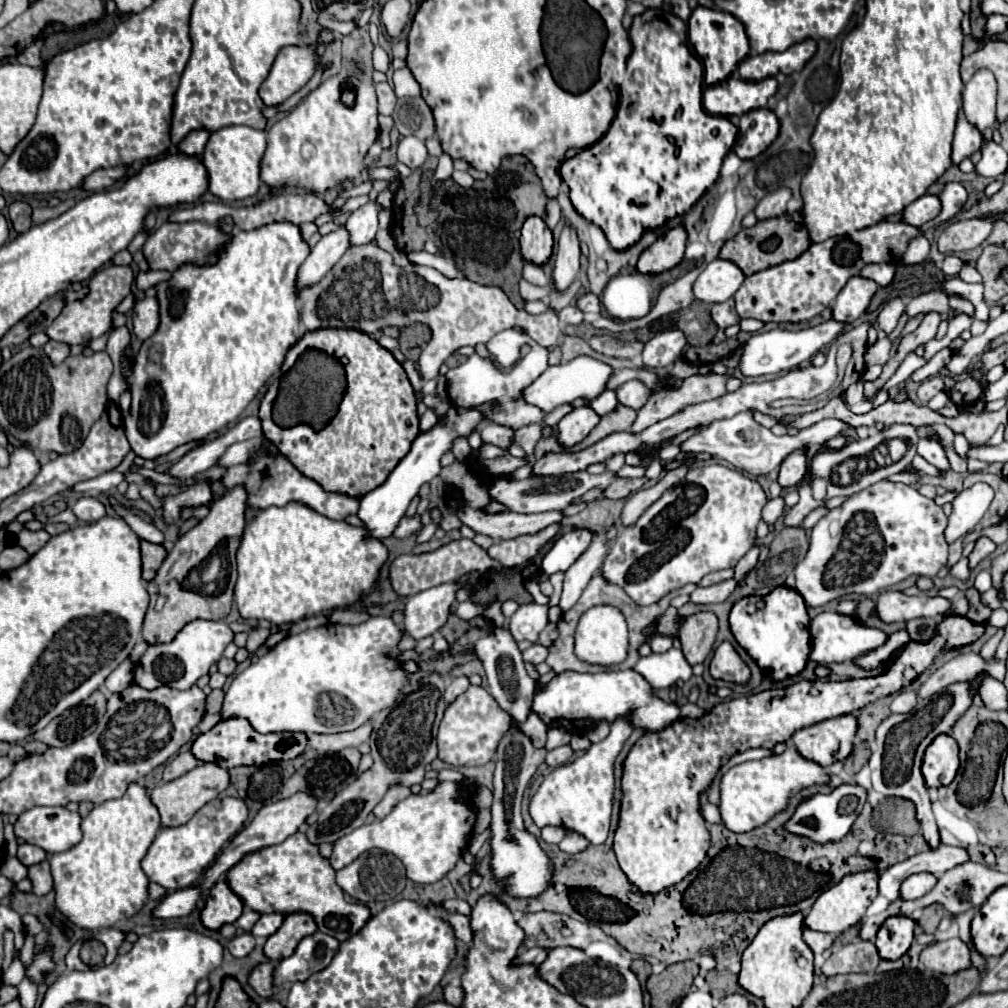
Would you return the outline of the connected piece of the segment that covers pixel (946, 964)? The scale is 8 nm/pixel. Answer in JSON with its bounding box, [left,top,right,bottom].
[920,938,970,974]

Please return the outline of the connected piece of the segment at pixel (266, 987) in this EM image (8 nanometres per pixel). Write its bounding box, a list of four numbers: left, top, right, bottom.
[248,962,274,998]

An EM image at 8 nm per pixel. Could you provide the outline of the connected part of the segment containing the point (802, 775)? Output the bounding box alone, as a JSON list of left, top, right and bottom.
[720,748,830,834]

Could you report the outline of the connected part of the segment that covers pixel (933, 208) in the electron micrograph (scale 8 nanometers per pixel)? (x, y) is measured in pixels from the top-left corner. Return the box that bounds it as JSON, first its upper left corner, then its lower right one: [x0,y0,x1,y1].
[904,194,942,226]

